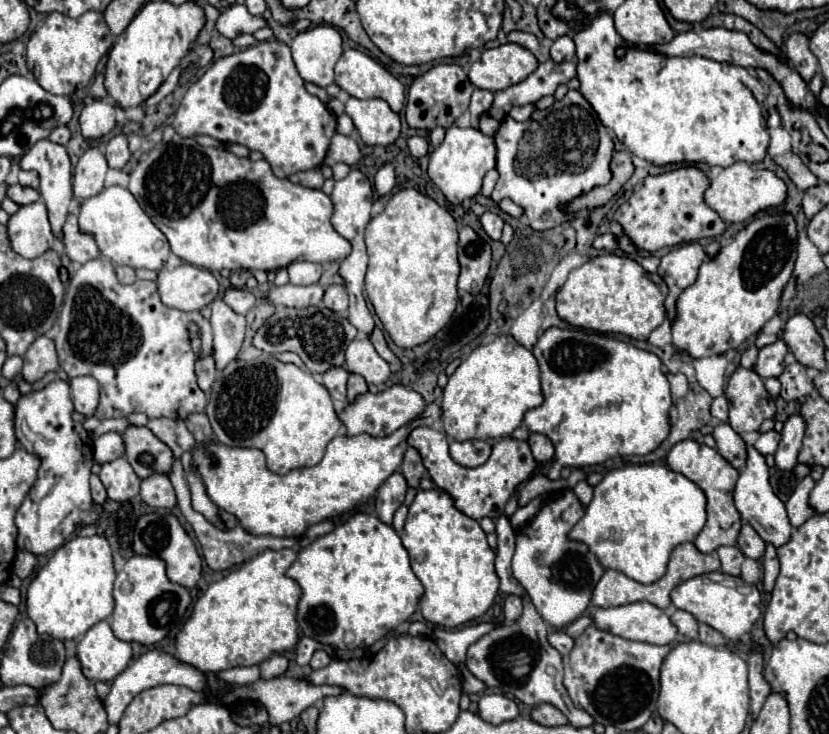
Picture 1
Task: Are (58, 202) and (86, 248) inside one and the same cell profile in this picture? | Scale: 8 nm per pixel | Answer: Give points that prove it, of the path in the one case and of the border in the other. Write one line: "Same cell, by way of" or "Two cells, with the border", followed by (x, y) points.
Two cells, with the border (59, 241), (61, 239), (61, 231), (64, 222), (66, 221), (67, 215), (71, 211)

